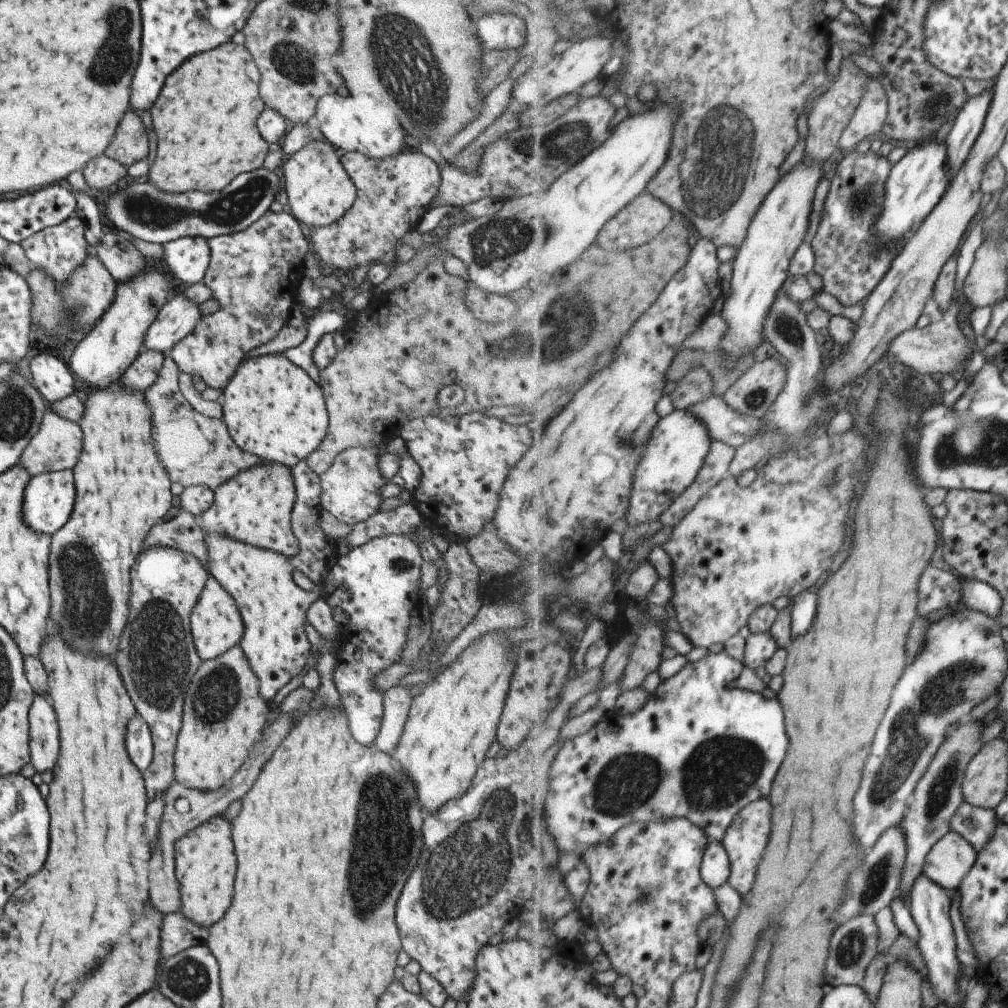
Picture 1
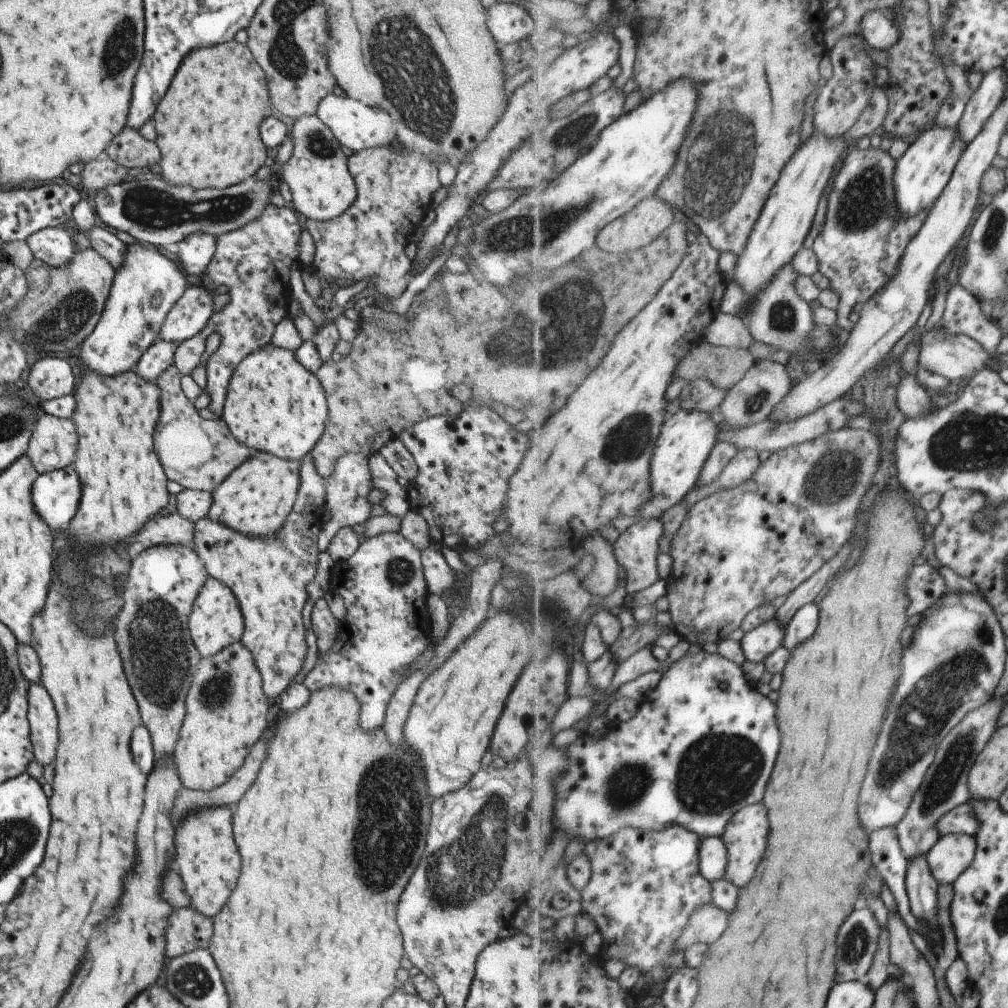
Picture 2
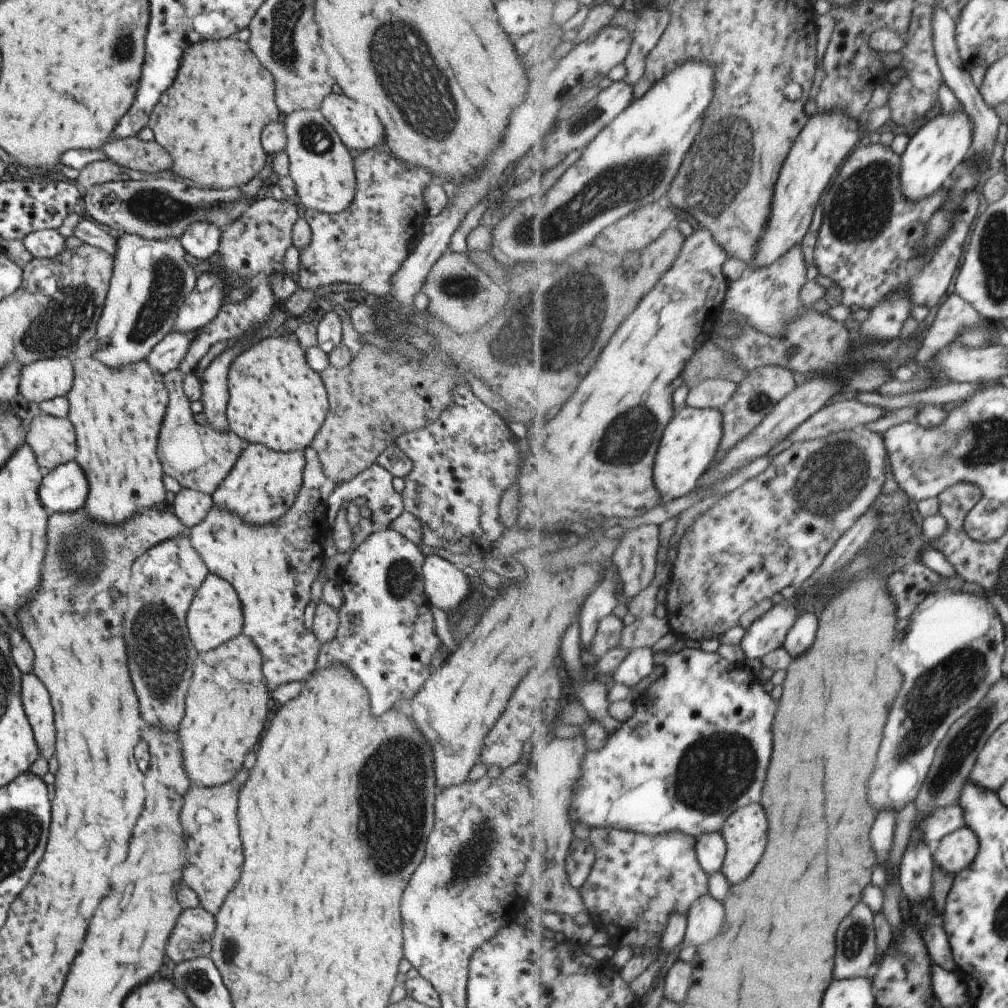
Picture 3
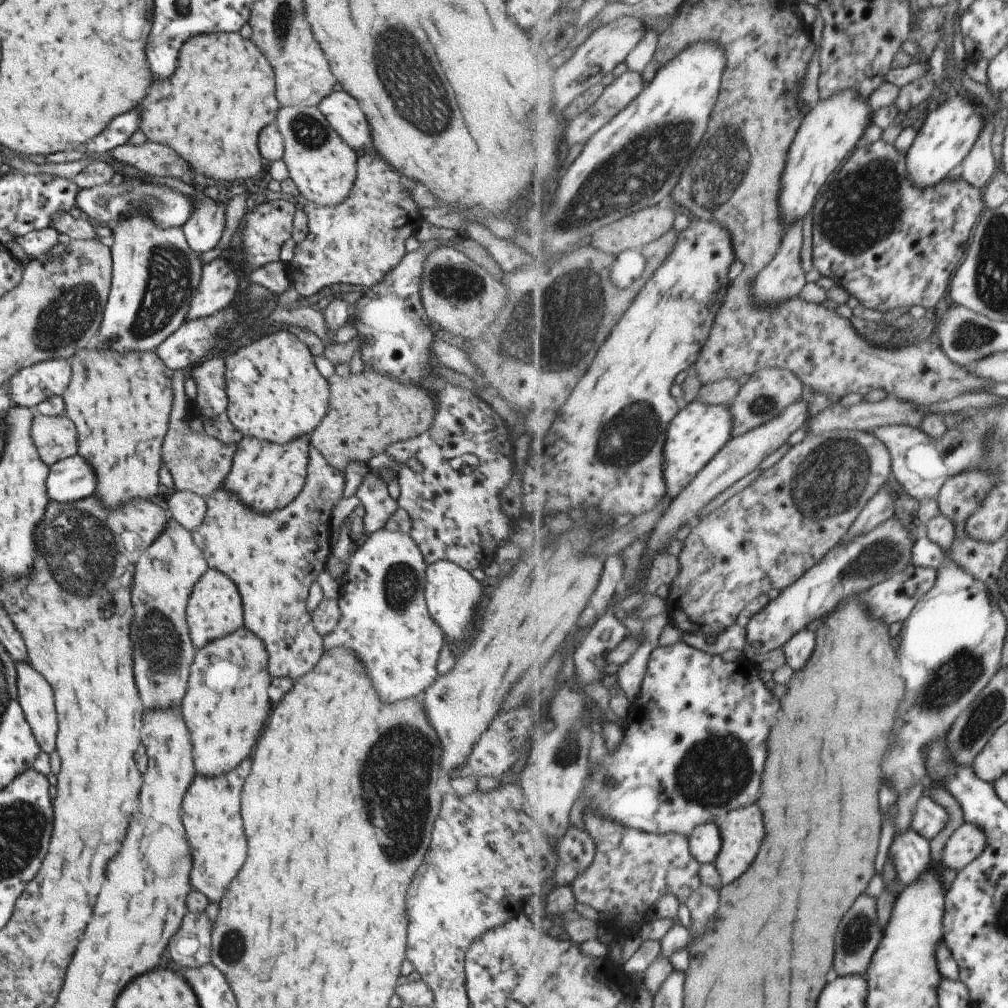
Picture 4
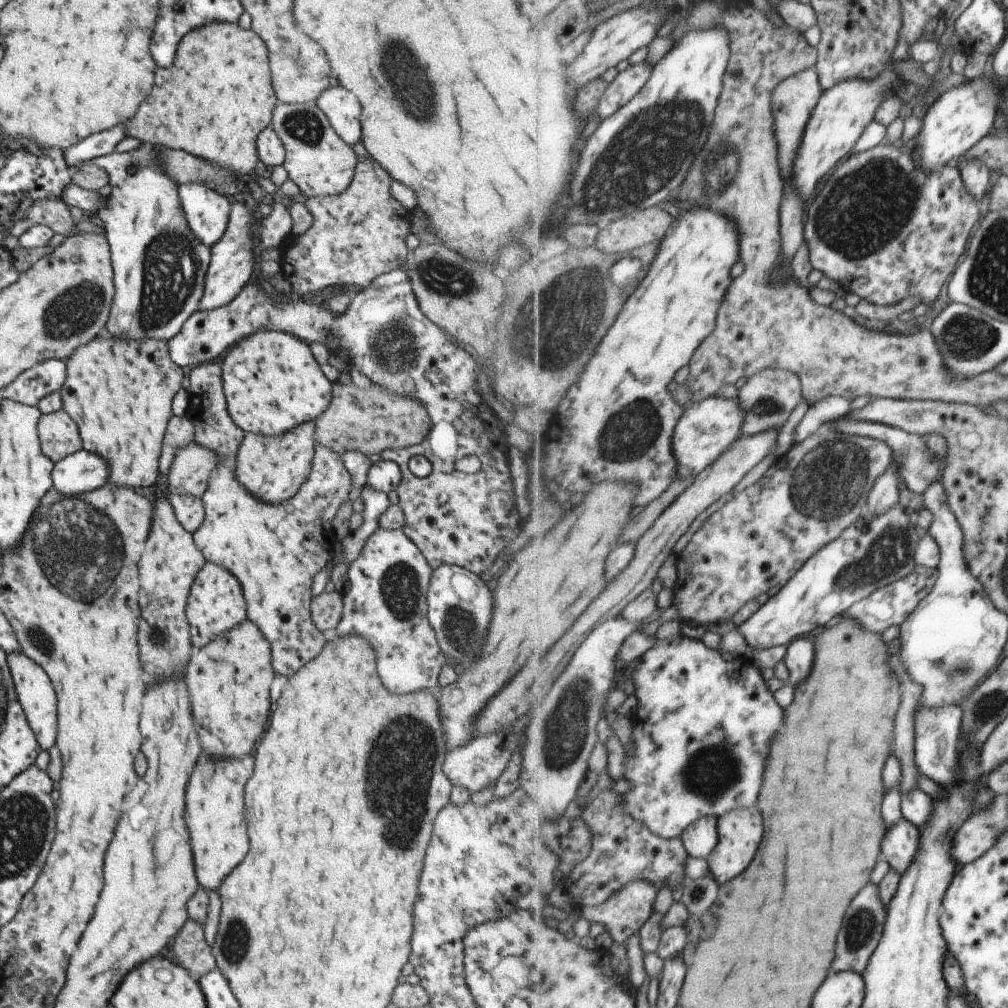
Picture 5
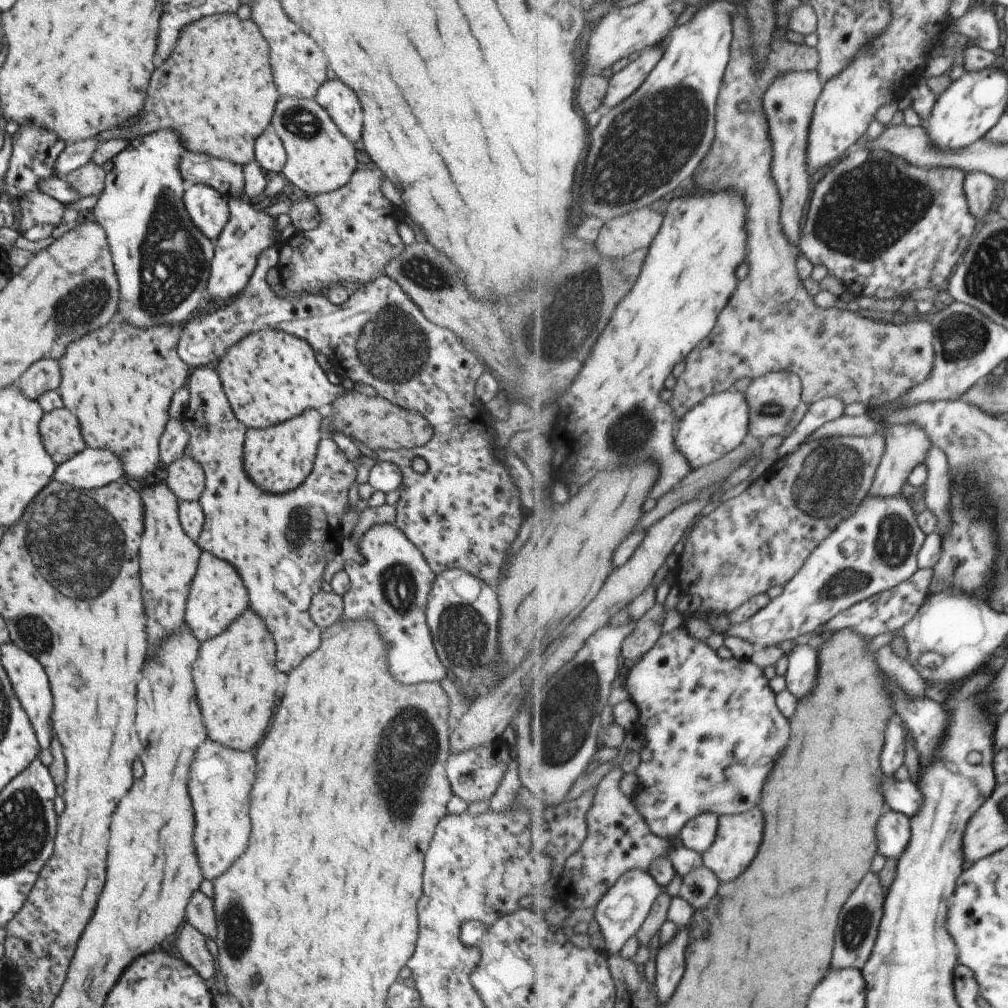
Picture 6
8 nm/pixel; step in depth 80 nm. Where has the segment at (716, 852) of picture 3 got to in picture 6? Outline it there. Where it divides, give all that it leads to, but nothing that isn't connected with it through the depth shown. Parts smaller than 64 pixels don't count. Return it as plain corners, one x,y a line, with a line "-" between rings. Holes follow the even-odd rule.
703,813
689,821
679,834
684,845
700,855
706,853
716,839
719,821
717,813

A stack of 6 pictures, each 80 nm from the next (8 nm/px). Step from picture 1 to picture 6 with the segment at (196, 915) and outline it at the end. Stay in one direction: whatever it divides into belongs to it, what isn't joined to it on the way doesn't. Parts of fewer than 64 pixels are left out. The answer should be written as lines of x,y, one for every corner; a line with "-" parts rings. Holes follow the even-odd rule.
205,740
193,762
189,766
189,796
195,812
193,844
199,858
201,874
213,880
217,874
225,872
229,864
239,858
249,836
249,790
255,778
255,762
251,752
229,750
227,746
217,746
217,742

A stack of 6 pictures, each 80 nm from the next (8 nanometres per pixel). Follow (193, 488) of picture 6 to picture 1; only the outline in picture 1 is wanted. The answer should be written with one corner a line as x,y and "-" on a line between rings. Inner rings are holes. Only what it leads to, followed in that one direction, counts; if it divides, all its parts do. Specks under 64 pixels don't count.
164,356
156,379
144,390
146,403
152,410
152,445
170,482
179,482
183,487
201,485
214,491
237,472
263,463
260,458
241,450
233,442
222,419
210,419
197,413
179,393
179,373
169,356

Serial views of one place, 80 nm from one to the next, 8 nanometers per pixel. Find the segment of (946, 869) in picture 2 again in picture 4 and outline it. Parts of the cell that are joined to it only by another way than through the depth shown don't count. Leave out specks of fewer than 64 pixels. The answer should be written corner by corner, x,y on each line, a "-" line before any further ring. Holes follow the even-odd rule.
964,821
947,840
941,862
946,868
963,870
983,854
986,844
986,832
978,824

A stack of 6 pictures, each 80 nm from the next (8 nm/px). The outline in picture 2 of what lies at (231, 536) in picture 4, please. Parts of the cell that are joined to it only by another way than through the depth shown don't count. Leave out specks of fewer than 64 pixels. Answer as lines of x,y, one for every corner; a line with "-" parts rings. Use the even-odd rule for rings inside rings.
310,452
304,454
299,462
300,481
292,509
280,524
280,529
277,529
272,537
250,537
207,516
194,523
192,532
192,549
205,567
207,576
220,580
231,589
237,599
243,619
241,644
246,646
246,649
253,655
255,666
261,677
262,691
272,703
303,666
307,644
301,608
307,600
305,584
309,584
315,576
317,554
320,552
317,548
317,539
322,526
321,518
325,512
326,480
315,470

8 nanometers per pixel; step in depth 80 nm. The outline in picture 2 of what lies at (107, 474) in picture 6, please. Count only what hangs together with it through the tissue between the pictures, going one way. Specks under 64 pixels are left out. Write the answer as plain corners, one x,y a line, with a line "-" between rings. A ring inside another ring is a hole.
72,465
41,473
30,488
34,511
52,532
68,525
79,506
80,492

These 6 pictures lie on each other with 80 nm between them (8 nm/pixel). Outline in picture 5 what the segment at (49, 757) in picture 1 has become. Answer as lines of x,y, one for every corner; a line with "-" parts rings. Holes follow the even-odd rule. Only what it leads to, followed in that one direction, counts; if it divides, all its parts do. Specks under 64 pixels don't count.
21,651
7,653
5,660
9,667
17,702
23,709
29,728
34,734
40,750
47,750
55,742
55,694
49,684
49,678
35,662
27,658

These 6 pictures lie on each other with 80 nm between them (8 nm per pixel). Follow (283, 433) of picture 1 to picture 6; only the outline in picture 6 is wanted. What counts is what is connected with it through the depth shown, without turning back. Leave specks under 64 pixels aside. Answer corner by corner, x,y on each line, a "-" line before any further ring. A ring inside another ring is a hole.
261,329
246,334
241,340
229,346
225,354
216,361
213,370
217,373
234,417
247,429
262,429
283,422
285,419
296,417
305,409
327,410
333,399
345,393
346,389
341,382
338,384
329,382
325,377
325,369
317,364
314,353
304,340
286,332
271,329

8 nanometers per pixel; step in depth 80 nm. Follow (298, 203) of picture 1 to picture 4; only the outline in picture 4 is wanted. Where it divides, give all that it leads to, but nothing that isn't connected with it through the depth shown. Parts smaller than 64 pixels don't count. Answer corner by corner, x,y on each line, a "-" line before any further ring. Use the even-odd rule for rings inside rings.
279,106
273,126
283,141
284,153
281,160
301,196
309,202
326,207
343,201
356,177
357,152
335,134
319,109
316,106

